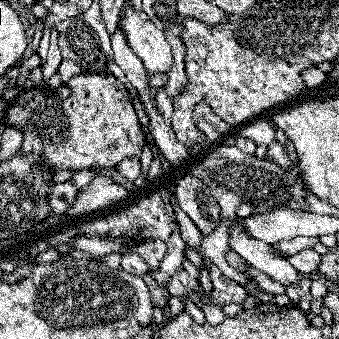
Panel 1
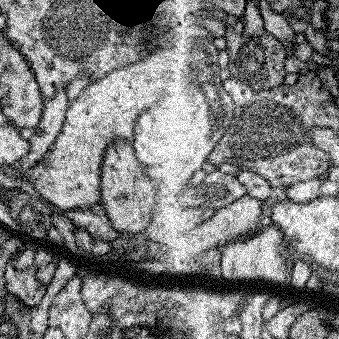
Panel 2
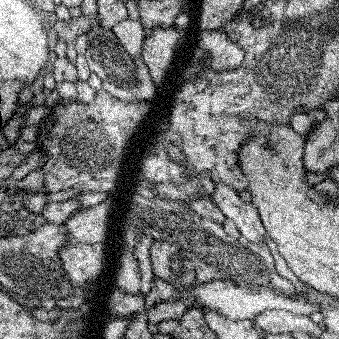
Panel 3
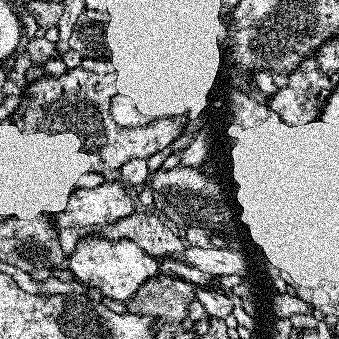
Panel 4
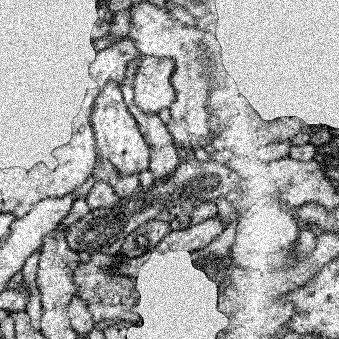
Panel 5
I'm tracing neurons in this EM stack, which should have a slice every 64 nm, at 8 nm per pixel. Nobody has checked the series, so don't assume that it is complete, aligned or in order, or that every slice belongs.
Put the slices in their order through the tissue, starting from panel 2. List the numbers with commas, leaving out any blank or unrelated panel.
2, 5, 4, 3, 1

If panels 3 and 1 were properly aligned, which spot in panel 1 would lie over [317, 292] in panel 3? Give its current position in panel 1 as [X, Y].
[331, 207]

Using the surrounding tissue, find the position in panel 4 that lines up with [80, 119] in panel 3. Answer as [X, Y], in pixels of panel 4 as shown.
[56, 100]

